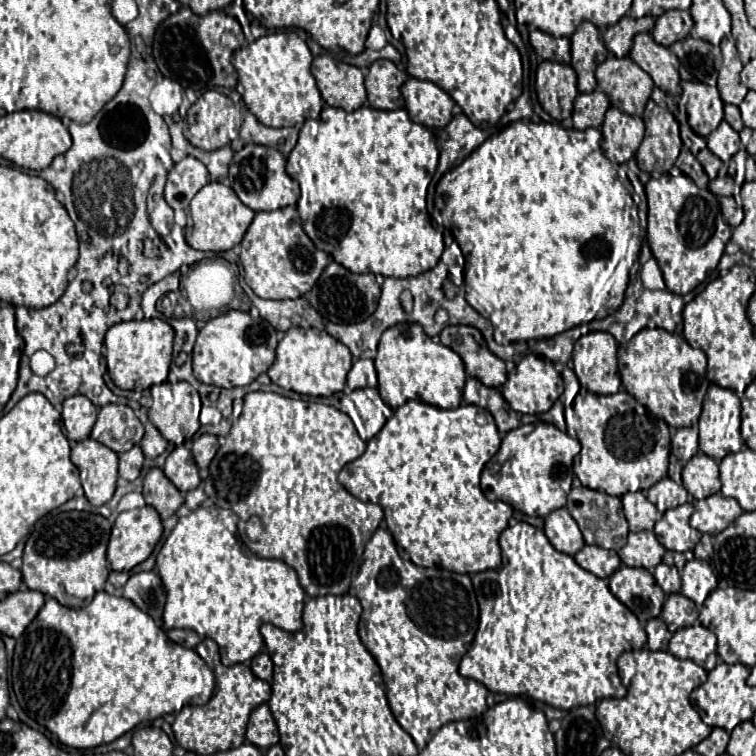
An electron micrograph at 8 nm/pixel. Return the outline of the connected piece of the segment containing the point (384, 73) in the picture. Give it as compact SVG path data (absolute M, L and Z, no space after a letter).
M387 59L375 61L365 75L369 105L373 109L401 109L405 101L399 89L405 81L407 81L407 75L399 71L393 61L387 61Z

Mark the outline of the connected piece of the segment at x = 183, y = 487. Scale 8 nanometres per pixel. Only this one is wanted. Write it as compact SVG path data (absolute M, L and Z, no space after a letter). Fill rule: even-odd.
M175 447L163 467L163 473L167 475L167 479L181 491L187 493L191 489L197 489L201 479L199 479L199 471L197 465L191 457L191 451L185 447Z

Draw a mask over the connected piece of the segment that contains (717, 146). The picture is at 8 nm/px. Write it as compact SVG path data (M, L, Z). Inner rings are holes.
M721 121L721 125L707 137L707 147L723 163L729 163L729 159L739 151L739 133L733 131L727 121Z

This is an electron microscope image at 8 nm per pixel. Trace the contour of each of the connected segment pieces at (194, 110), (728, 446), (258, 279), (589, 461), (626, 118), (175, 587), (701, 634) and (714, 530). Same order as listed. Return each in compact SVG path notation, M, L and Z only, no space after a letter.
M207 91L191 105L184 135L193 147L215 151L238 137L240 111L231 102L223 93Z
M711 385L705 401L703 401L703 413L699 417L699 449L709 455L711 459L715 459L717 463L727 455L727 453L735 453L741 451L745 441L741 437L741 403L739 397L729 389Z
M281 207L275 211L259 211L255 215L241 241L239 259L245 271L245 283L255 291L255 295L261 299L297 299L311 291L323 273L329 255L317 249L305 235L297 209Z
M566 366L561 375L564 392L560 401L564 407L566 431L581 443L581 453L575 457L572 467L581 485L621 497L629 491L647 491L661 481L667 475L671 449L667 423L657 423L655 417L651 417L651 423L637 423L637 401L627 391L593 395L581 389L577 376L569 367Z
M609 107L601 133L603 133L601 147L605 157L611 159L613 163L625 163L637 153L637 147L643 141L645 125L643 119L635 119L617 107Z
M197 507L191 515L181 517L171 535L165 539L161 551L157 553L157 569L167 591L167 603L163 611L163 629L183 627L193 629L201 637L211 637L219 645L221 663L237 665L253 659L261 647L263 637L259 627L271 623L283 631L301 631L303 621L303 601L305 591L299 585L295 571L281 559L263 559L251 553L237 537L237 515L229 509L217 507Z
M695 623L673 633L669 641L669 651L679 659L691 659L701 665L705 671L711 671L717 665L717 639L713 631Z
M715 493L695 503L695 513L691 515L691 527L701 533L717 535L725 527L729 527L741 513L743 509L735 499L727 499L721 493Z

